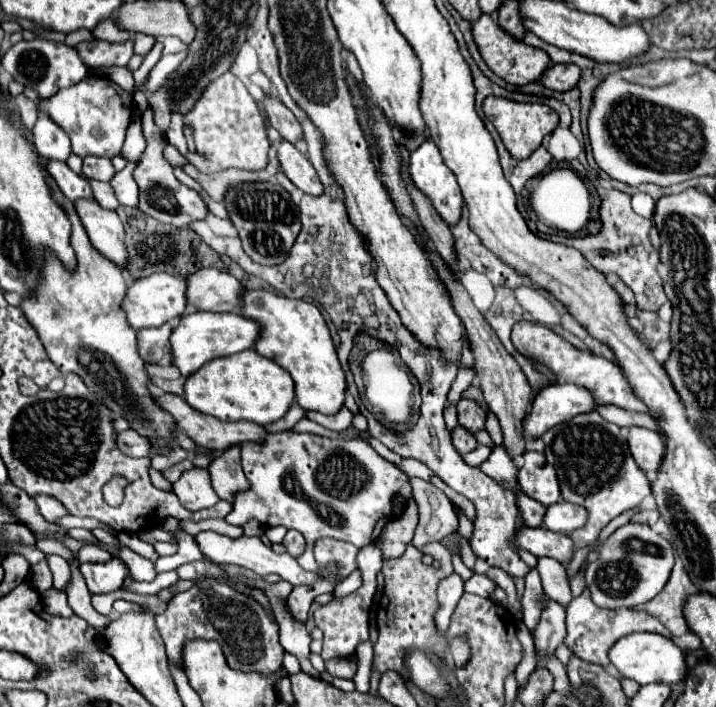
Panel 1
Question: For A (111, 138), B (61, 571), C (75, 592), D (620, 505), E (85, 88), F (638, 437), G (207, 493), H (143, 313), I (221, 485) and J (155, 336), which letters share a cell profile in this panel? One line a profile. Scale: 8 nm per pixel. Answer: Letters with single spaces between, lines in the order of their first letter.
A E
B
C
D
F
G
H
I
J

